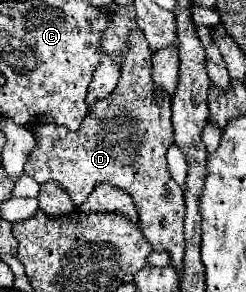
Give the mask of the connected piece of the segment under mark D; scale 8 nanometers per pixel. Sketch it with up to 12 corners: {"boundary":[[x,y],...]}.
{"boundary":[[130,34],[116,90],[80,130],[36,126],[24,172],[76,206],[100,182],[134,198],[182,274],[186,204],[170,176],[170,94]]}

